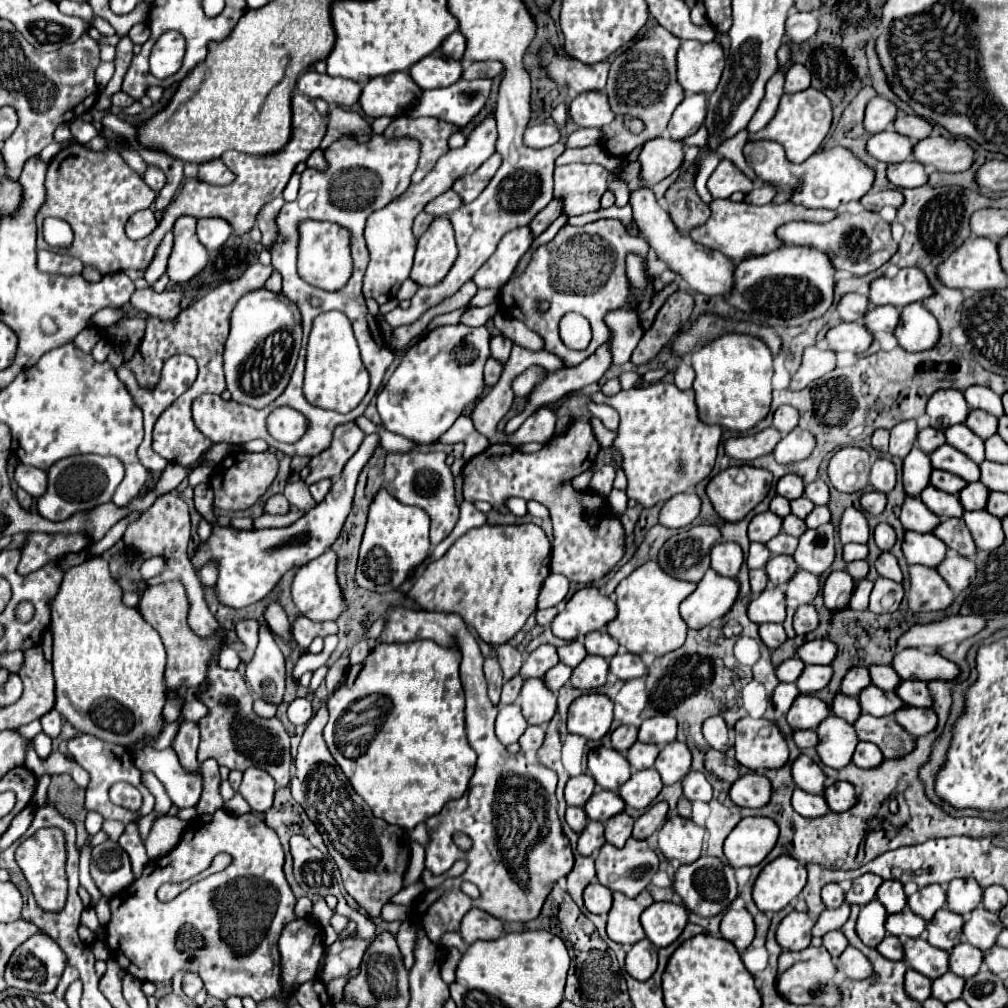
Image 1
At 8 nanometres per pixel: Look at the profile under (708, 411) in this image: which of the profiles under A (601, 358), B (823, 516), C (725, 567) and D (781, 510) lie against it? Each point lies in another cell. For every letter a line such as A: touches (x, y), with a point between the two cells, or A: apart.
A: apart
B: apart
C: apart
D: apart

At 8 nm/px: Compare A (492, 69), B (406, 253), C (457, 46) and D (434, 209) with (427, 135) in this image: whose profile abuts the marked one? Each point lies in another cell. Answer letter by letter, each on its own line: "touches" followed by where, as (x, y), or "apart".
A: apart
B: touches (432, 168)
C: apart
D: apart

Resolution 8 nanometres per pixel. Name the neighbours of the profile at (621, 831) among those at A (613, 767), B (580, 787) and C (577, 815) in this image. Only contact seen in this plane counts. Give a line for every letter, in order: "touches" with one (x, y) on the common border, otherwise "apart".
A: apart
B: apart
C: apart

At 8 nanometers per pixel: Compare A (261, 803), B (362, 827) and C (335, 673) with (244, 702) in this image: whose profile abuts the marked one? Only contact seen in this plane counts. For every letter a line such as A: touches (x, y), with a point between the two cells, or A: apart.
A: touches (264, 771)
B: touches (291, 773)
C: apart

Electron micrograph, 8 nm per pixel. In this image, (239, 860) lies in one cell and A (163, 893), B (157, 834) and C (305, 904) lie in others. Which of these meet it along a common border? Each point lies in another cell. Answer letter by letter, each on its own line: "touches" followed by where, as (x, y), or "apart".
A: touches (172, 898)
B: touches (173, 847)
C: touches (293, 909)

